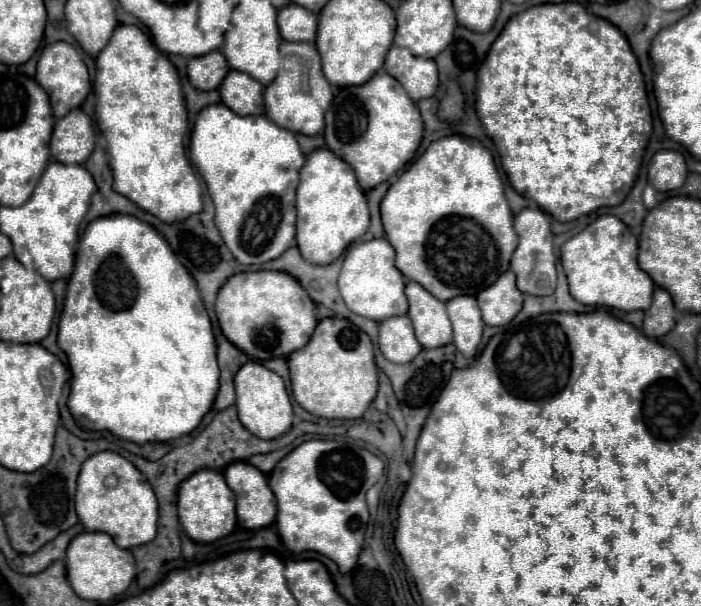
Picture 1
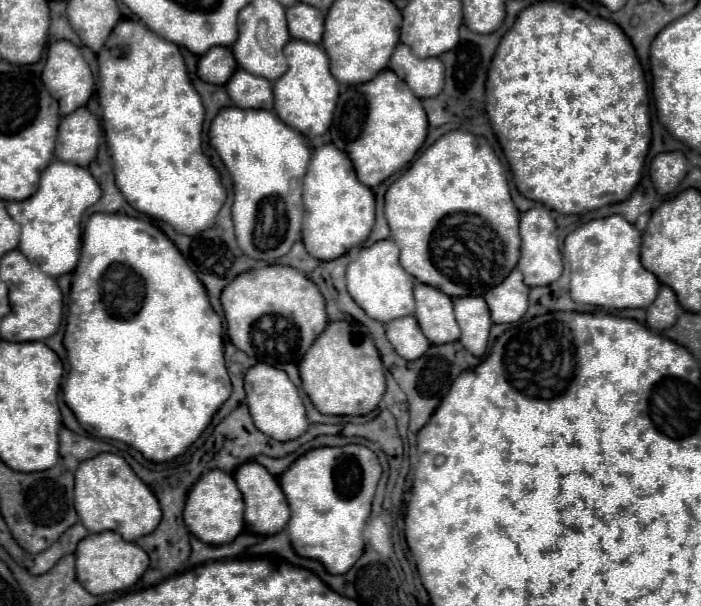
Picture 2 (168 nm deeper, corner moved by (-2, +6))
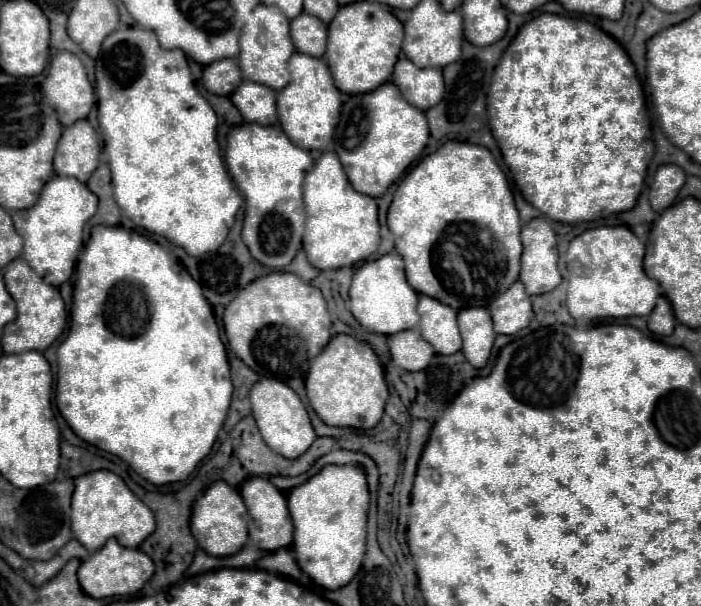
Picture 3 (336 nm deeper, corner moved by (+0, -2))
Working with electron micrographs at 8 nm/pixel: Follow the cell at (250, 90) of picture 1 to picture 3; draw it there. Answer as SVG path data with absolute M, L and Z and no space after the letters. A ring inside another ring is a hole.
M244 80L238 90L230 96L232 104L240 110L246 122L258 122L264 126L274 126L278 122L274 102L276 102L276 92L270 90L268 86Z

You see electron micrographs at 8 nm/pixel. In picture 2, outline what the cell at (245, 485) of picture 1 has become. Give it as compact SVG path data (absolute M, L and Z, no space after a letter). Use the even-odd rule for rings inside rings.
M246 462L244 466L240 466L234 472L234 480L236 480L240 492L244 494L244 504L246 504L244 522L246 522L246 528L250 532L262 534L262 536L272 536L272 534L282 532L286 528L286 524L288 524L290 510L288 510L288 502L284 498L284 492L280 490L278 478L272 476L262 464Z

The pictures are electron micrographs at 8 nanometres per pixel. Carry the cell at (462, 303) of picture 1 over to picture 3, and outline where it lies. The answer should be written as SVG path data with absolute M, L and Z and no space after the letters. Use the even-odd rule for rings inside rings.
M464 308L458 312L460 336L464 340L462 352L474 368L482 368L490 356L496 332L492 330L486 308Z

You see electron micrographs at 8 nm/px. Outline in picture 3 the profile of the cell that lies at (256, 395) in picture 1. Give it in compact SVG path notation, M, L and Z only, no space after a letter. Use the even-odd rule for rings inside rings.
M260 378L250 390L250 402L252 402L252 416L258 424L258 430L264 442L274 452L282 454L284 458L298 458L310 448L310 442L314 442L316 432L312 430L312 424L302 400L290 386L286 386L276 378Z

